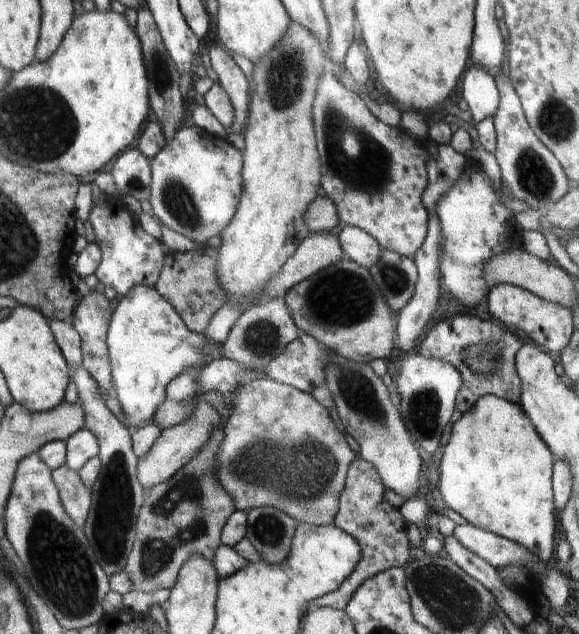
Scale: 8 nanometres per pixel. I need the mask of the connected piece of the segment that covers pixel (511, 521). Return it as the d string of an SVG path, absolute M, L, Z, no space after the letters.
M485 395L453 423L450 439L441 456L438 472L440 479L435 491L437 496L445 500L449 509L461 514L473 526L522 544L547 564L553 552L555 536L551 468L554 468L553 452L537 432L521 404L495 395Z

